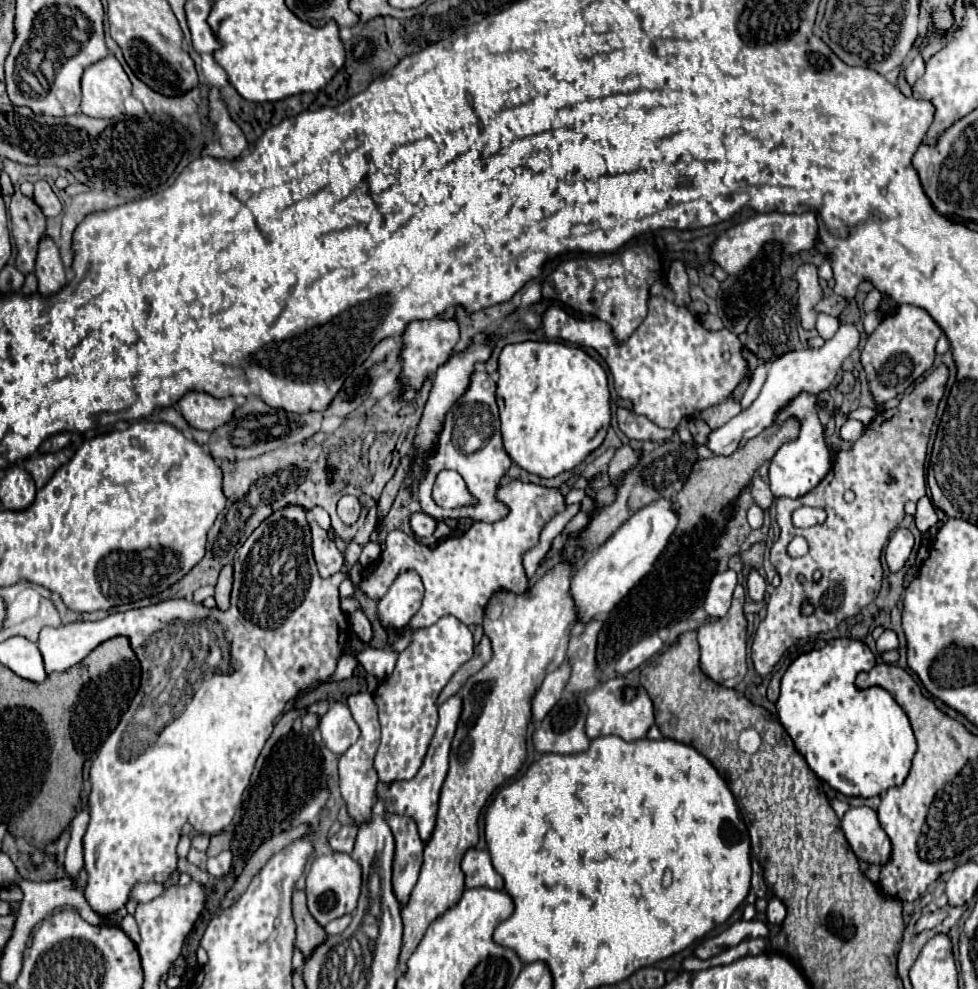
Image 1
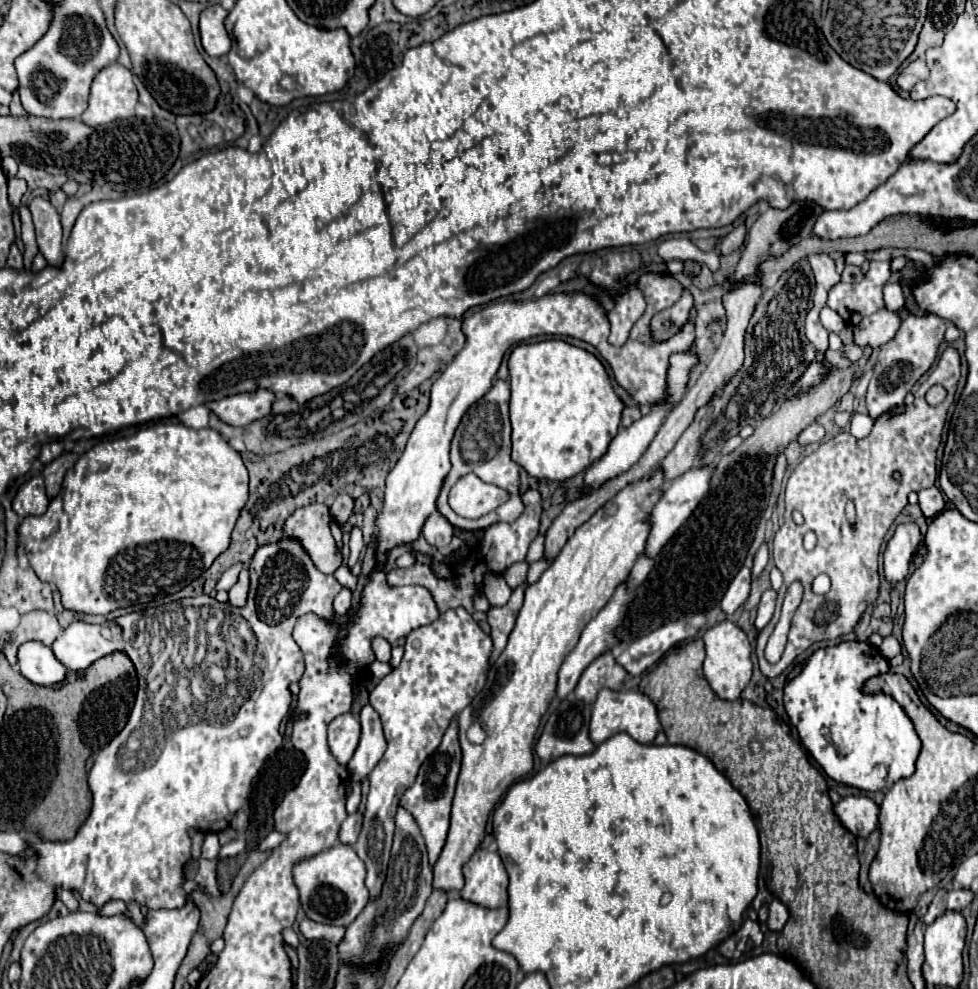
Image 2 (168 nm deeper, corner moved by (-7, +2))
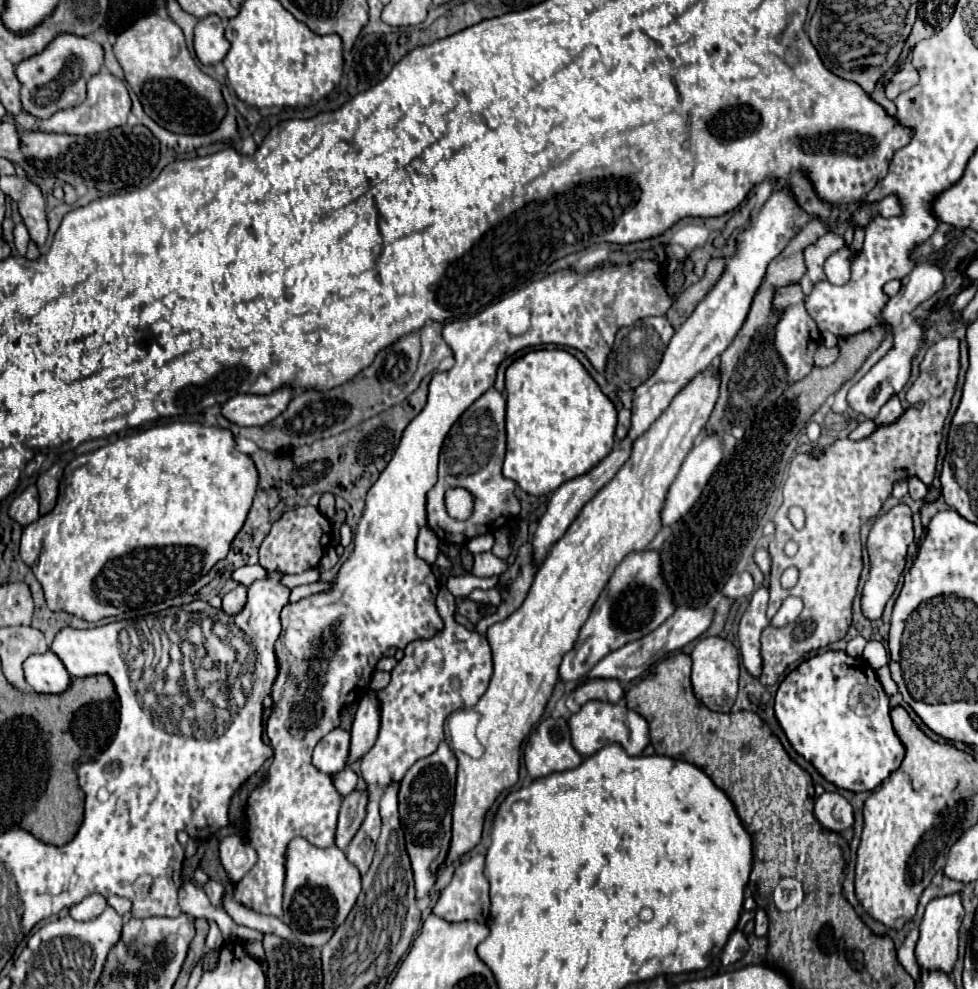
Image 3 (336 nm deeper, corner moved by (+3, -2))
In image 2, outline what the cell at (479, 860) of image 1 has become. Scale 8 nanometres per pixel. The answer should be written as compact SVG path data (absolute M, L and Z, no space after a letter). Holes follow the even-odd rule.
M478 848L464 864L466 884L460 890L464 900L498 908L508 904L508 874L496 852Z

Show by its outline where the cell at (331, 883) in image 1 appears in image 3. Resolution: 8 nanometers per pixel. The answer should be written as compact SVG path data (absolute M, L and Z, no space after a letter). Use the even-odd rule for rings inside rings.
M304 838L292 840L286 860L284 924L306 946L324 946L346 920L360 894L360 872L338 846L316 848Z

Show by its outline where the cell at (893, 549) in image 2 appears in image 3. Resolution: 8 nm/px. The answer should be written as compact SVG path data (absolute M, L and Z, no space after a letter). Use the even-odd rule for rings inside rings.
M896 504L892 506L886 514L878 516L870 534L868 534L868 558L870 558L870 574L862 590L862 614L868 620L878 620L884 612L886 602L894 594L900 574L904 572L906 566L906 548L914 540L914 530L912 530L912 510L908 504Z

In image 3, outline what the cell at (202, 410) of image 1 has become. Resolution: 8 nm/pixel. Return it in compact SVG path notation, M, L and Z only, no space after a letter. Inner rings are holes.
M282 386L270 394L236 394L222 406L222 416L238 426L264 426L280 416L290 400L294 398L294 388Z

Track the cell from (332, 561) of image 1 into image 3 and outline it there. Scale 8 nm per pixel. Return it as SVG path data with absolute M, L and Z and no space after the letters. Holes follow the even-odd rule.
M298 506L294 510L284 512L284 516L276 520L270 534L264 538L260 546L260 566L264 566L268 572L282 574L302 574L310 568L316 568L324 554L322 526L326 524L328 524L326 518L320 514L316 506Z

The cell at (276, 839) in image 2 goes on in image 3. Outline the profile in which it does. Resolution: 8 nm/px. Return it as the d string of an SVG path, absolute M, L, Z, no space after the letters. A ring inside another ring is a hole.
M226 836L220 842L220 862L232 884L238 884L256 864L256 852L240 836Z

